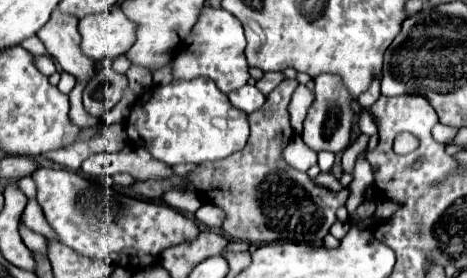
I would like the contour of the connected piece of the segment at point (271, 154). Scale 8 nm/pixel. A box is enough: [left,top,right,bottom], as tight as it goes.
[132,79,348,245]

